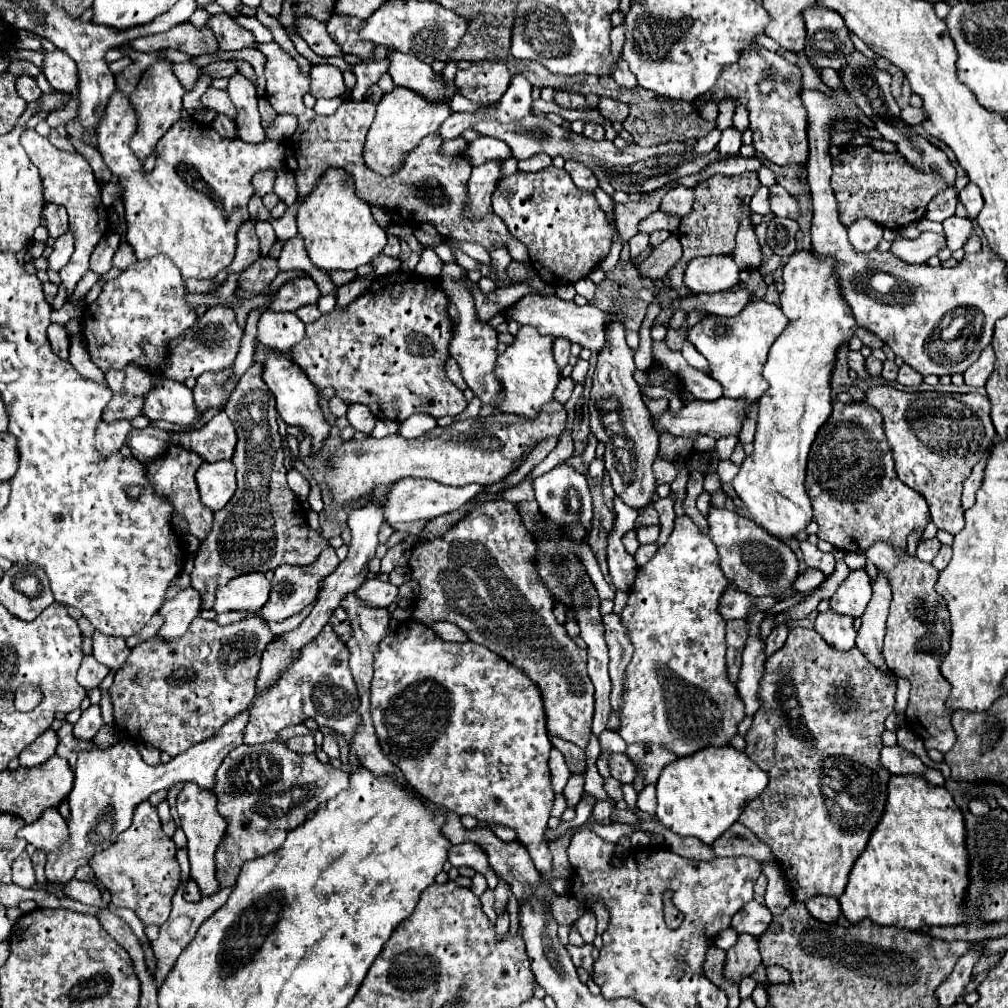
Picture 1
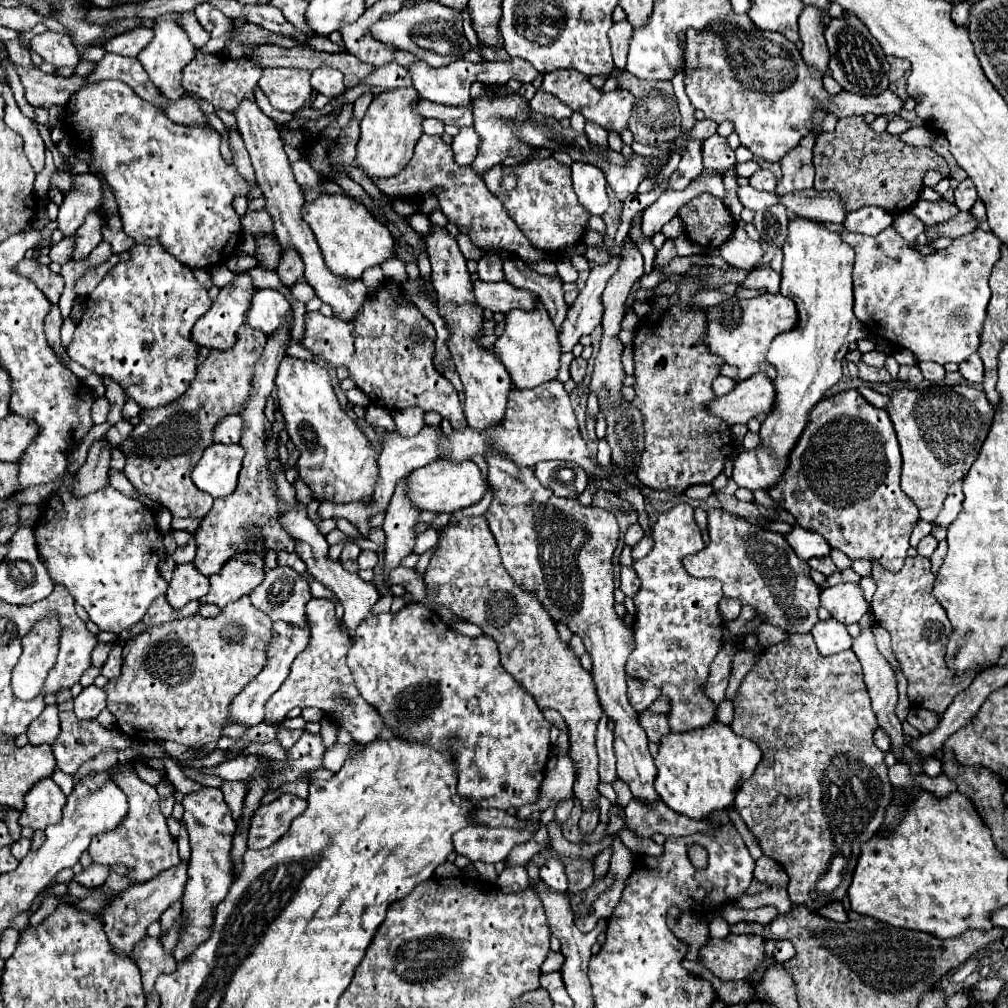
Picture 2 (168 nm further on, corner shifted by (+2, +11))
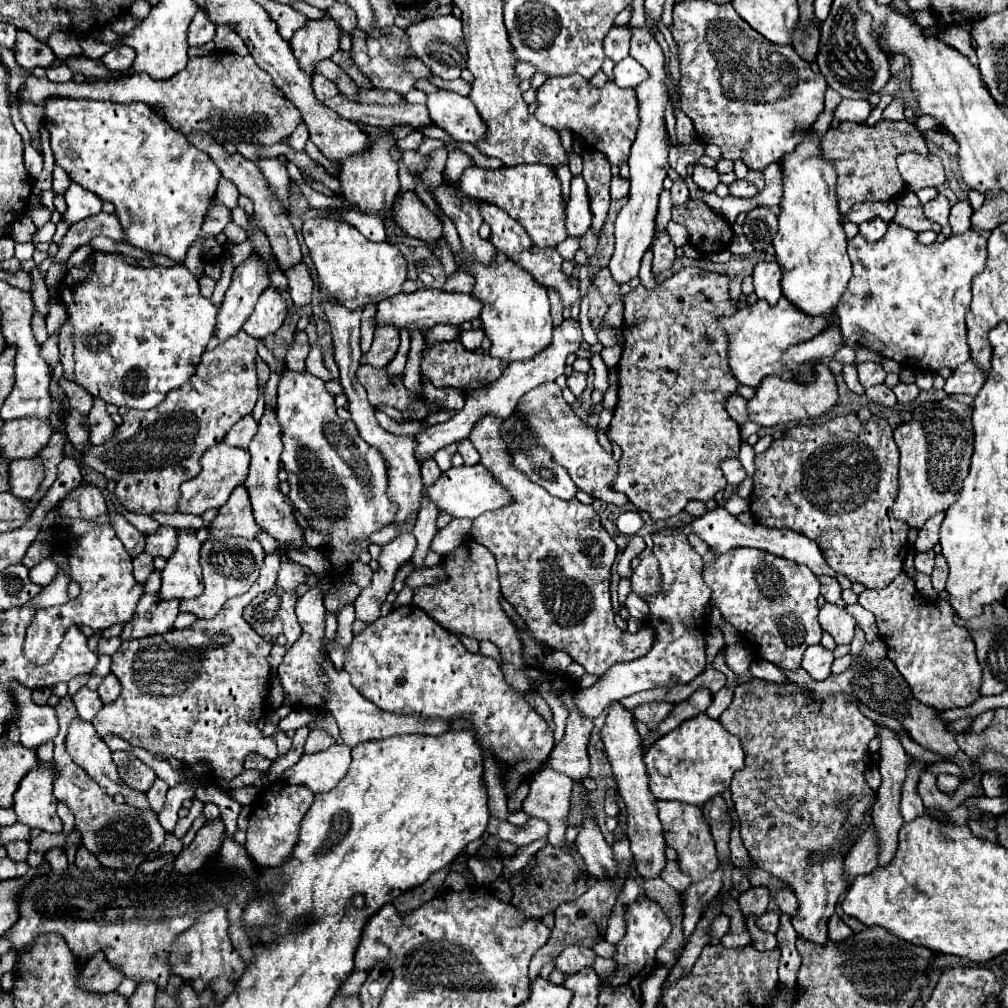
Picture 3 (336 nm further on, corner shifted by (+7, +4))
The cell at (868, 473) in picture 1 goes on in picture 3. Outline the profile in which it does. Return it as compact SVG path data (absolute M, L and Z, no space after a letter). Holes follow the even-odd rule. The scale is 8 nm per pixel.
M846 413L846 415L838 415L830 421L826 421L822 425L796 425L792 429L786 429L784 437L774 439L766 453L756 455L756 475L754 475L754 491L750 495L750 511L760 525L786 527L786 529L792 529L792 531L802 533L802 535L810 537L812 541L816 541L818 547L822 549L828 565L834 571L844 573L850 581L858 581L870 589L884 589L886 585L890 585L894 581L894 577L898 573L902 573L906 547L908 547L910 527L906 523L894 519L894 515L892 515L892 503L894 503L896 493L898 493L898 447L892 437L892 427L882 417L872 417L868 423L862 423L856 413Z

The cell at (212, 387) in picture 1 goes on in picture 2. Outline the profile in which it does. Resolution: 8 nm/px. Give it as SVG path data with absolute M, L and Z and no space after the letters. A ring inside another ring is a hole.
M247 324L239 328L237 342L229 350L211 350L205 362L197 368L197 376L187 392L163 406L141 410L141 422L133 428L131 436L119 444L125 454L125 476L153 502L171 510L175 518L197 516L203 518L213 506L213 498L197 490L191 482L191 470L197 466L203 450L213 442L213 430L223 416L239 414L249 398L251 378L255 374L255 360L263 354L267 336Z

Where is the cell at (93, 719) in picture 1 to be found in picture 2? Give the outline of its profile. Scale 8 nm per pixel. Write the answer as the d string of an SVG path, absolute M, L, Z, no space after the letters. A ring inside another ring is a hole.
M87 686L75 698L75 714L79 720L93 720L105 708L105 690L97 686Z

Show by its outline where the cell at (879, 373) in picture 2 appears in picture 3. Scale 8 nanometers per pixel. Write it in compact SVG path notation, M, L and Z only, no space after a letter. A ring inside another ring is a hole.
M884 383L878 385L878 387L868 387L864 393L868 395L870 401L880 403L880 405L884 405L884 407L894 407L894 405L896 405L896 397L894 397L892 389L888 389Z

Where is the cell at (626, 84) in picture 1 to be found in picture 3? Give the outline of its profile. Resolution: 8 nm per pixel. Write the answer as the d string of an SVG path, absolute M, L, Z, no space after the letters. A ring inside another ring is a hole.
M612 27L604 37L606 57L618 63L624 57L628 57L628 49L630 49L630 31L626 27Z

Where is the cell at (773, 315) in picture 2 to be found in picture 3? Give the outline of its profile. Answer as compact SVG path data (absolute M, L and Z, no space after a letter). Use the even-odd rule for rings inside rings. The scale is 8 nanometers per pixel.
M780 297L780 301L774 307L770 307L766 301L756 301L754 305L746 305L738 309L734 315L718 319L718 325L728 335L728 359L730 359L730 369L734 377L742 385L758 387L758 383L766 375L792 379L792 373L780 365L782 351L788 345L802 343L816 337L826 327L826 319L808 317L802 311L798 311L788 299Z

